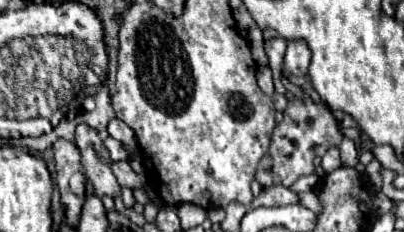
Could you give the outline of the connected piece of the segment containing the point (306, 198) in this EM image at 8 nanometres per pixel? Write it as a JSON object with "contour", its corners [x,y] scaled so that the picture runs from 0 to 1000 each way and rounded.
{"contour":[[[780,828],[740,832],[743,879],[775,905],[782,918],[792,918],[800,892]]]}

